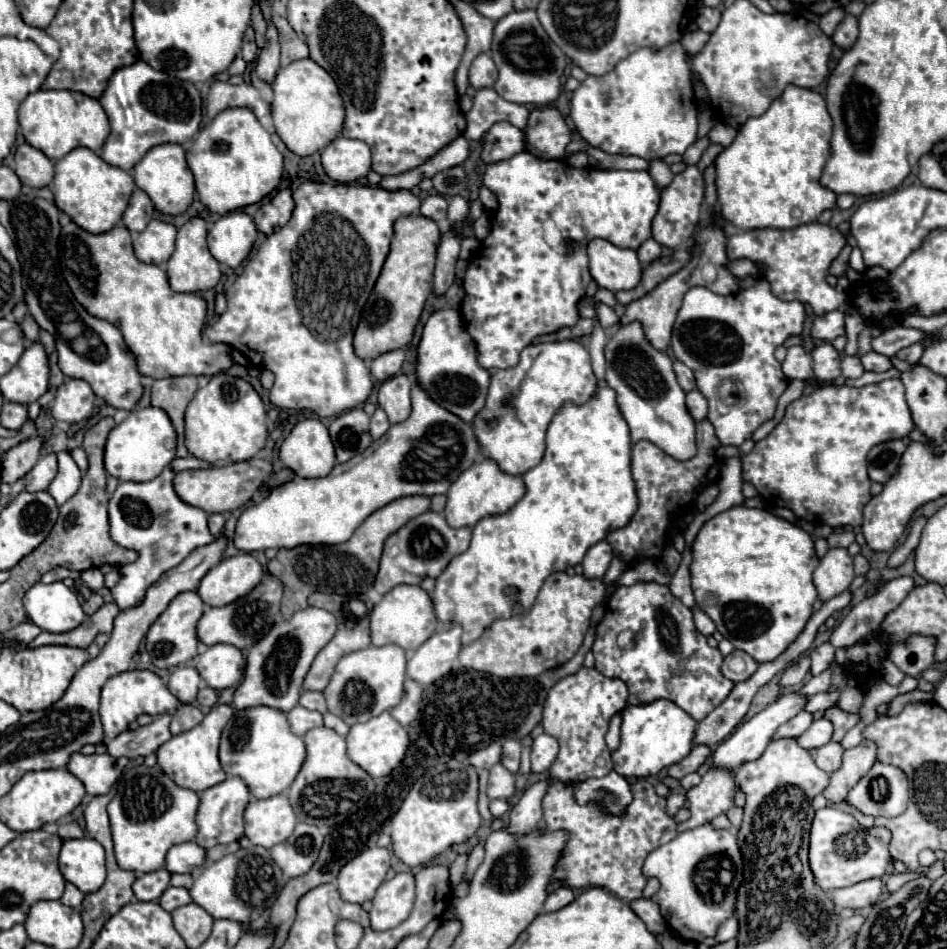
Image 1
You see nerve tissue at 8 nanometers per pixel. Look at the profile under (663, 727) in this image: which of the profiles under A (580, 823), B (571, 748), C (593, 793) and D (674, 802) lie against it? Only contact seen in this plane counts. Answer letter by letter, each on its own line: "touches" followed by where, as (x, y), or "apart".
A: touches (640, 777)
B: touches (612, 760)
C: touches (622, 775)
D: apart

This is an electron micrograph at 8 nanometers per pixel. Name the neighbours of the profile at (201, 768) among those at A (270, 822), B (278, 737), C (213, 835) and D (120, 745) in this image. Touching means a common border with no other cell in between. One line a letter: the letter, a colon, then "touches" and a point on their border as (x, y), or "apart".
A: apart
B: touches (219, 744)
C: touches (213, 786)
D: touches (162, 743)

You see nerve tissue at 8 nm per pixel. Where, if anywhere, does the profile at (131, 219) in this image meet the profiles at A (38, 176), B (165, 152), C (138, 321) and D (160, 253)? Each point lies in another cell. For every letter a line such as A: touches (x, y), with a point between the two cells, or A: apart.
A: apart
B: touches (148, 196)
C: touches (127, 228)
D: touches (143, 228)

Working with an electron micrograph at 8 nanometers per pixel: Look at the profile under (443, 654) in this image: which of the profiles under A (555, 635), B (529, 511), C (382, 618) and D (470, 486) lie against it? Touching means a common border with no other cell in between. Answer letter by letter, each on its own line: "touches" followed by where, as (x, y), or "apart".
A: touches (459, 654)
B: touches (462, 630)
C: touches (425, 640)
D: apart

